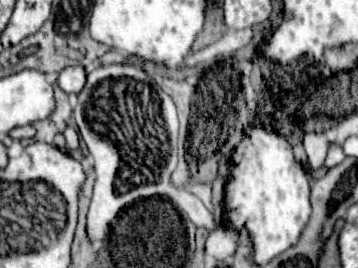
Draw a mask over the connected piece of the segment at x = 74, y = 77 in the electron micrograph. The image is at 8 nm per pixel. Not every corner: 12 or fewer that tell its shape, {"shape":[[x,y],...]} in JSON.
{"shape":[[66,67],[58,85],[66,93],[80,93],[86,85],[84,67]]}

